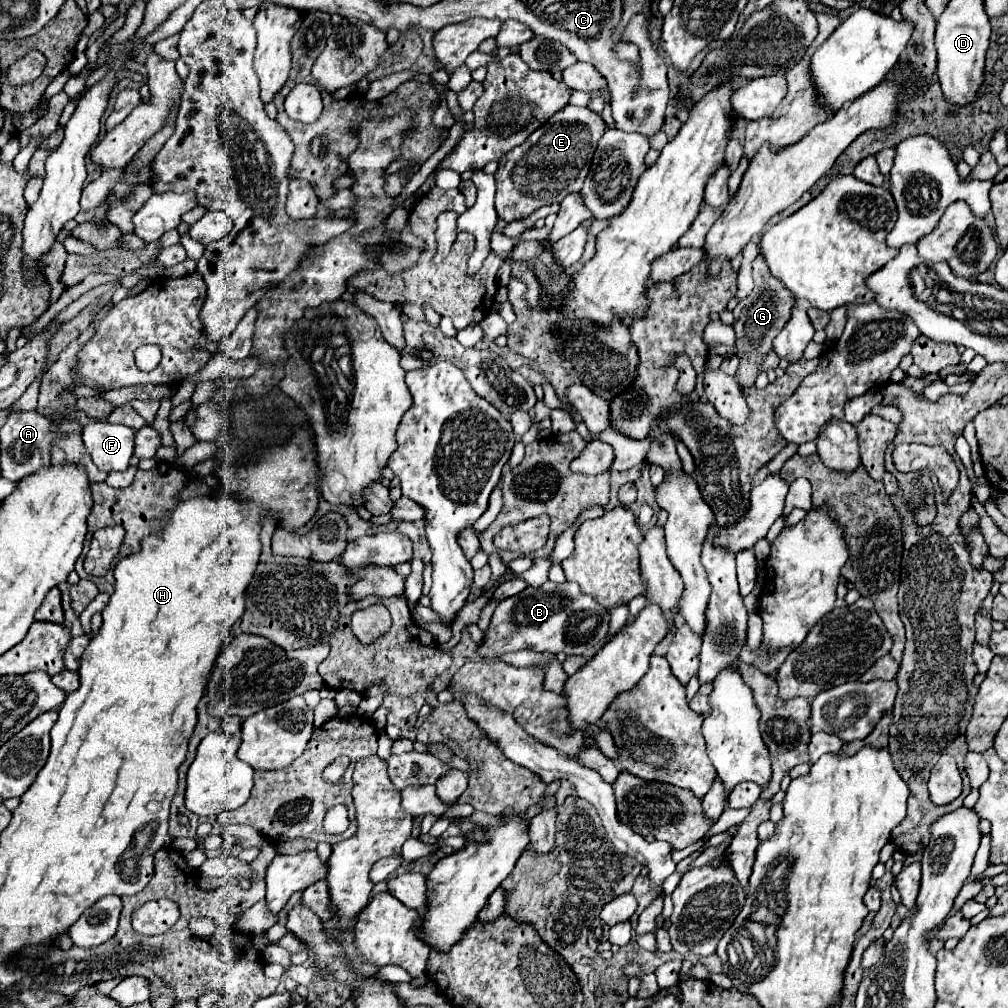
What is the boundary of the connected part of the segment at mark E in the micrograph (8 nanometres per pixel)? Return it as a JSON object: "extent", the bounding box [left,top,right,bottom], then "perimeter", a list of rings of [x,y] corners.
{"extent":[496,105,606,221],"perimeter":[[[566,105],[548,125],[542,125],[522,145],[500,159],[496,171],[496,211],[504,221],[520,221],[536,209],[560,203],[566,195],[578,193],[590,171],[590,161],[600,137],[606,131],[602,117],[590,109]]]}

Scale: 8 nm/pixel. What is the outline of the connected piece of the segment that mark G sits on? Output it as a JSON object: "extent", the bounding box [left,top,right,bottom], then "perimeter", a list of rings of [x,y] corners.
{"extent":[732,255,796,385],"perimeter":[[[762,255],[754,259],[754,285],[756,287],[752,289],[752,293],[746,299],[742,299],[732,311],[736,319],[732,327],[736,329],[736,347],[740,357],[740,367],[736,373],[738,385],[754,385],[756,375],[760,373],[760,363],[766,357],[766,353],[772,351],[772,341],[776,339],[776,335],[790,321],[792,307],[796,301],[792,291],[778,277],[770,273]]]}

